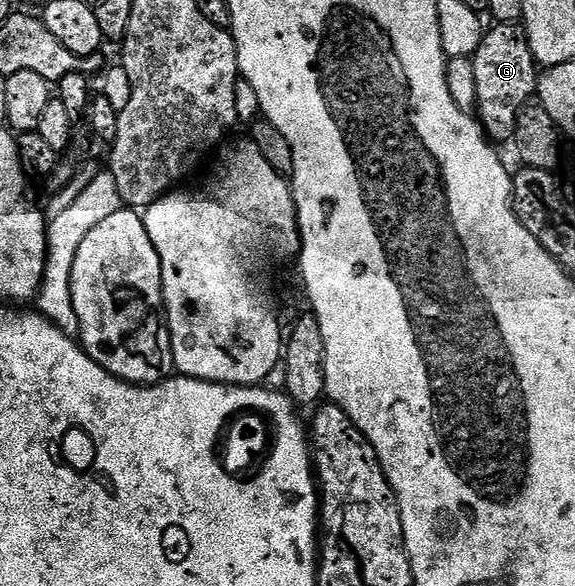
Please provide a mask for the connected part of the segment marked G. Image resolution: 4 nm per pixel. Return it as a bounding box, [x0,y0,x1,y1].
[472,23,539,142]

